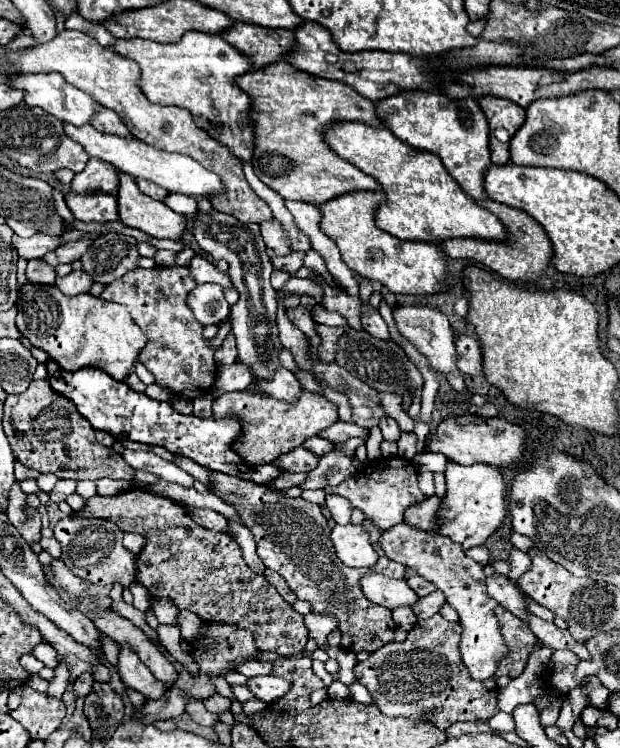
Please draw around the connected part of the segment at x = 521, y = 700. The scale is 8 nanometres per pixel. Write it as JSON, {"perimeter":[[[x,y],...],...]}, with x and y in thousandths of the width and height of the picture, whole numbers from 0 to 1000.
{"perimeter":[[[865,866],[855,874],[855,882],[845,893],[845,898],[829,906],[819,917],[803,922],[803,947],[813,952],[826,952],[832,944],[839,941],[855,941],[861,939],[861,933],[868,933],[871,928],[877,928],[881,917],[877,917],[877,901],[884,896],[884,885],[887,877],[894,874],[894,869],[887,866]]]}

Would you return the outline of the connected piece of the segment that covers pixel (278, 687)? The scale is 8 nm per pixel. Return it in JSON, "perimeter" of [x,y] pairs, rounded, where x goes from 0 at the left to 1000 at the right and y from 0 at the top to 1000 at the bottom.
{"perimeter":[[[410,904],[410,906],[400,906],[397,917],[410,928],[410,933],[429,941],[439,941],[445,933],[465,925],[465,909],[448,904]]]}

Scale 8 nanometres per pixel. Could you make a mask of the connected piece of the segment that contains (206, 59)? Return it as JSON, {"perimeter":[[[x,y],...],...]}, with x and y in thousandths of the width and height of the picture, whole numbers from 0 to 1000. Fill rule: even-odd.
{"perimeter":[[[306,40],[290,56],[255,59],[245,53],[187,53],[177,61],[181,70],[216,80],[226,88],[226,120],[248,139],[300,144],[313,166],[332,174],[345,187],[368,195],[387,214],[406,214],[410,201],[410,168],[403,155],[403,131],[394,126],[374,104],[394,99],[403,91],[403,80],[381,64],[361,56],[355,48]]]}

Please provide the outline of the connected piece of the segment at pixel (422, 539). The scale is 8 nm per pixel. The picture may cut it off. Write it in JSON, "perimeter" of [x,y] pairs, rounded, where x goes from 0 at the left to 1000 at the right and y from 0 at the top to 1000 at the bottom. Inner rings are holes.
{"perimeter":[[[652,698],[645,703],[632,703],[632,709],[616,711],[610,727],[616,730],[626,746],[632,746],[635,751],[648,751],[648,757],[671,762],[671,767],[677,767],[684,775],[694,775],[706,789],[716,791],[719,805],[729,813],[735,813],[735,818],[742,821],[742,834],[748,840],[742,872],[745,872],[745,882],[752,893],[758,896],[765,909],[790,906],[800,898],[803,885],[819,872],[819,866],[810,858],[806,837],[797,824],[797,813],[803,810],[803,805],[790,799],[784,791],[784,778],[781,778],[784,767],[777,757],[758,749],[742,733],[742,727],[723,725],[723,719],[716,717],[665,706]]]}

